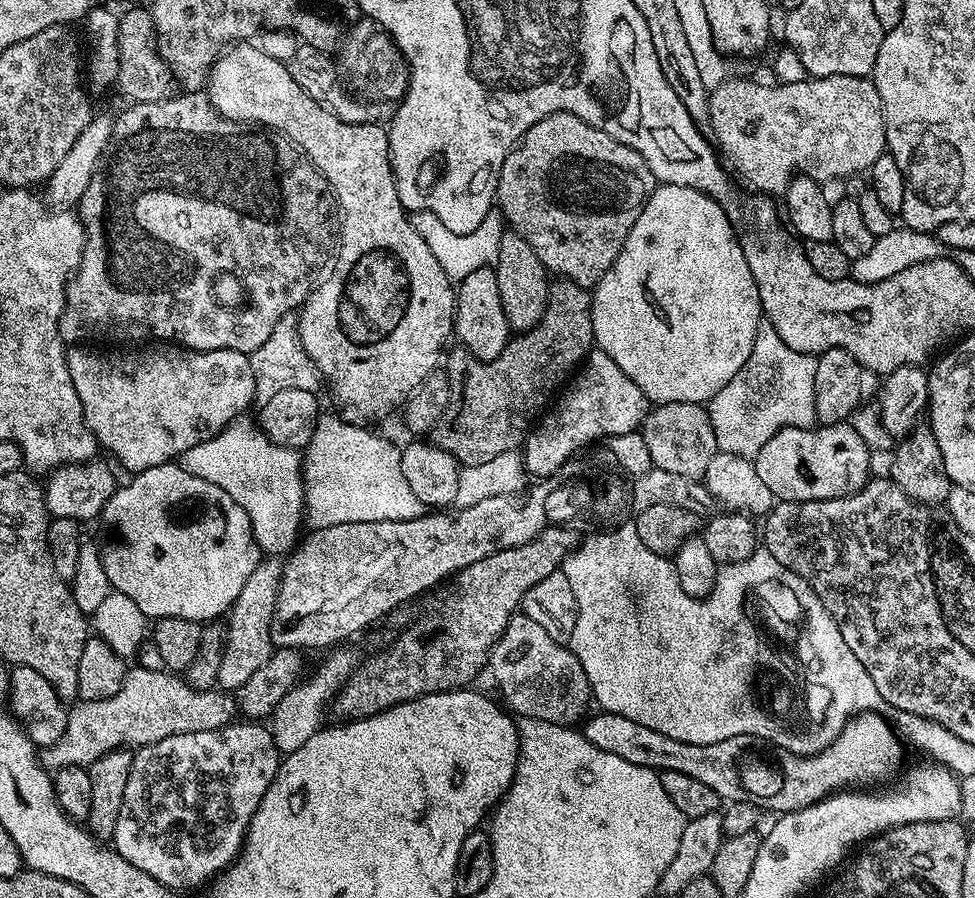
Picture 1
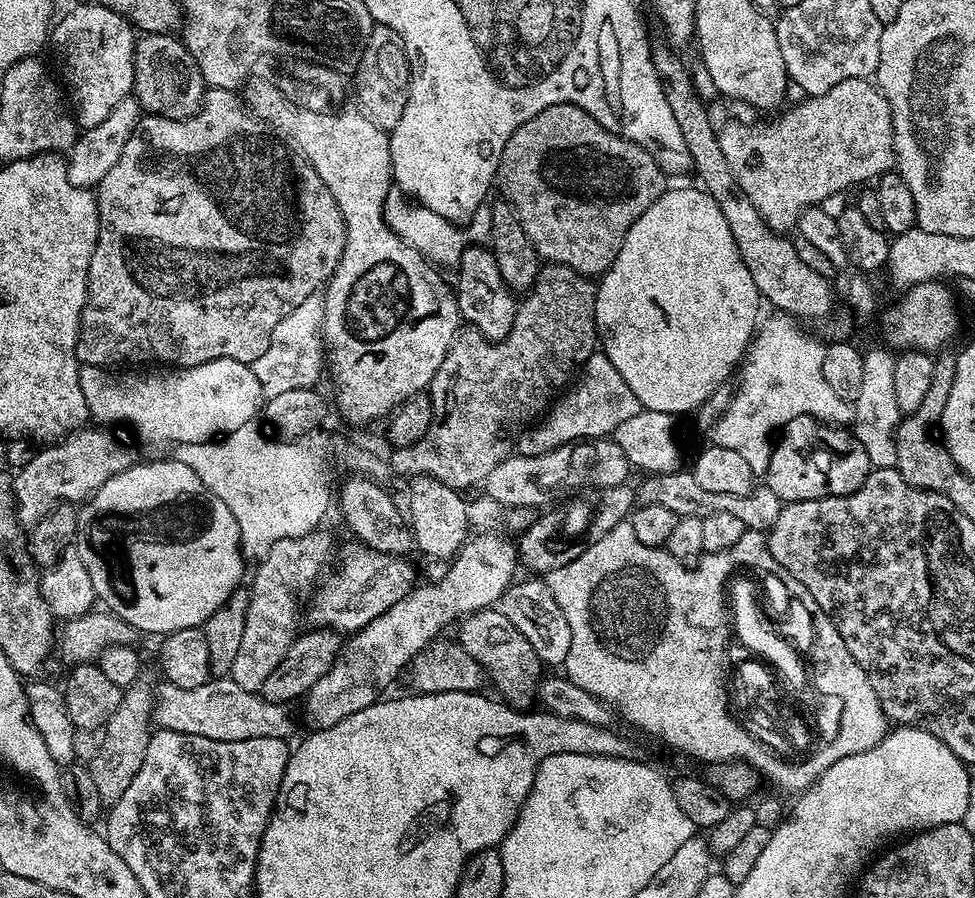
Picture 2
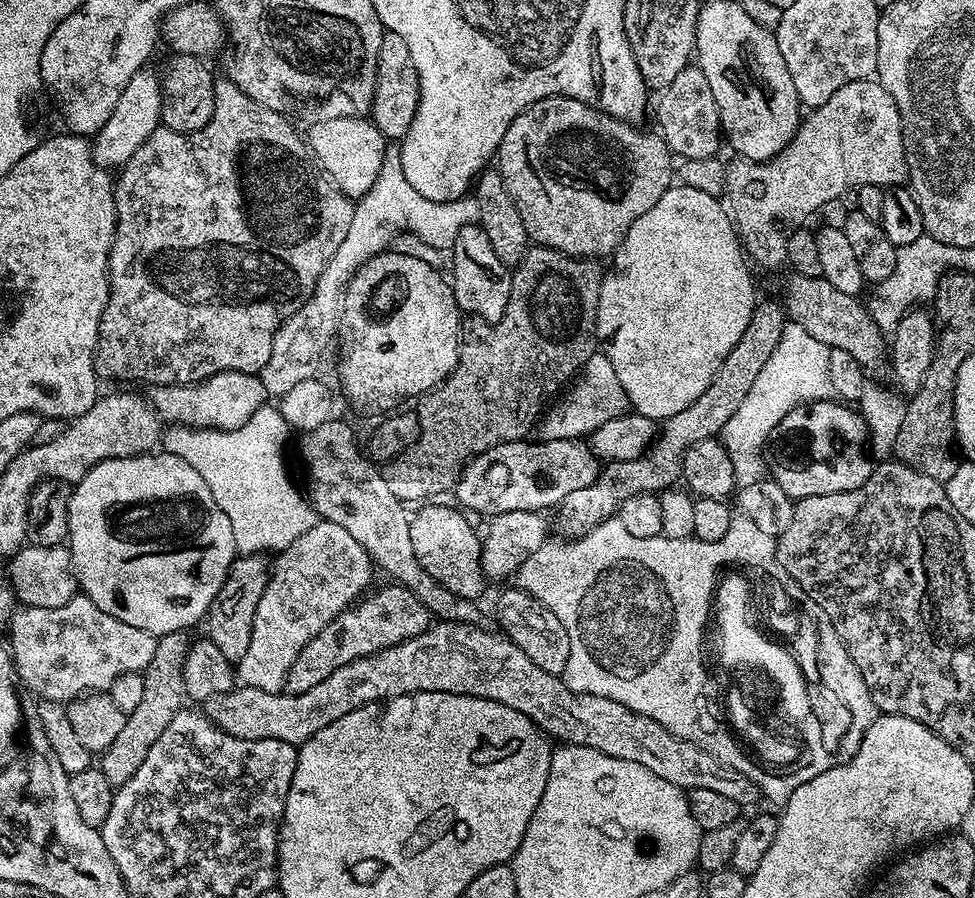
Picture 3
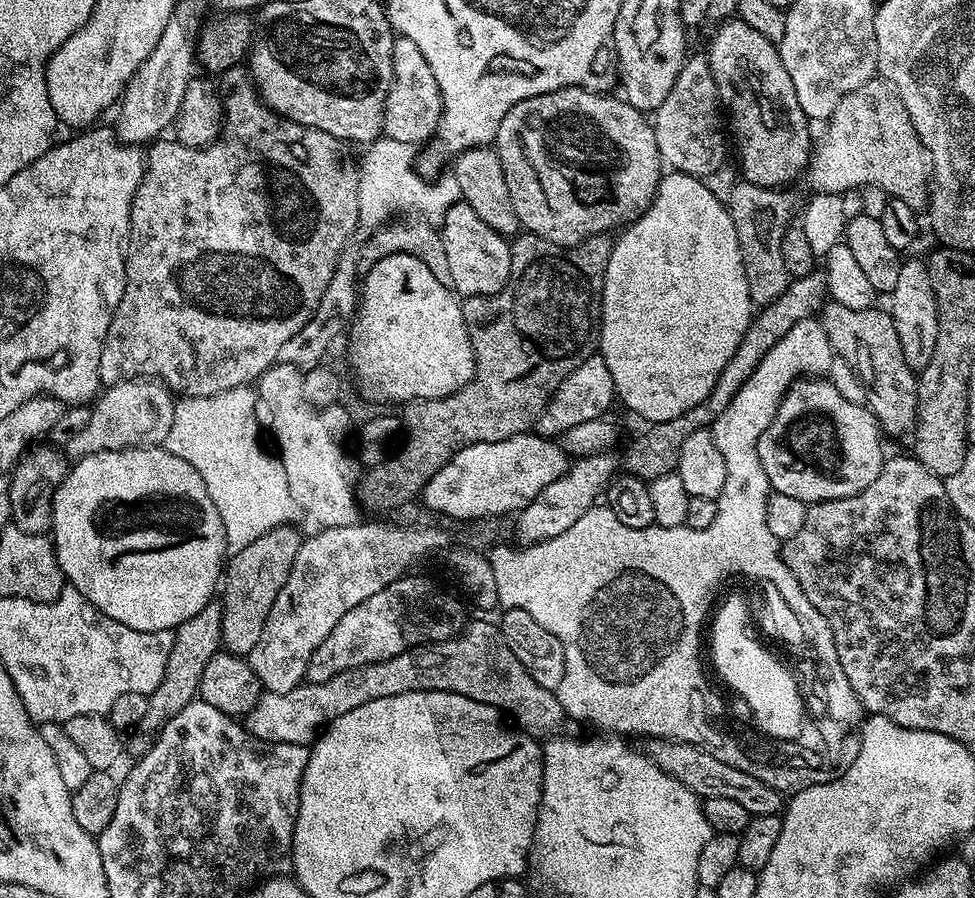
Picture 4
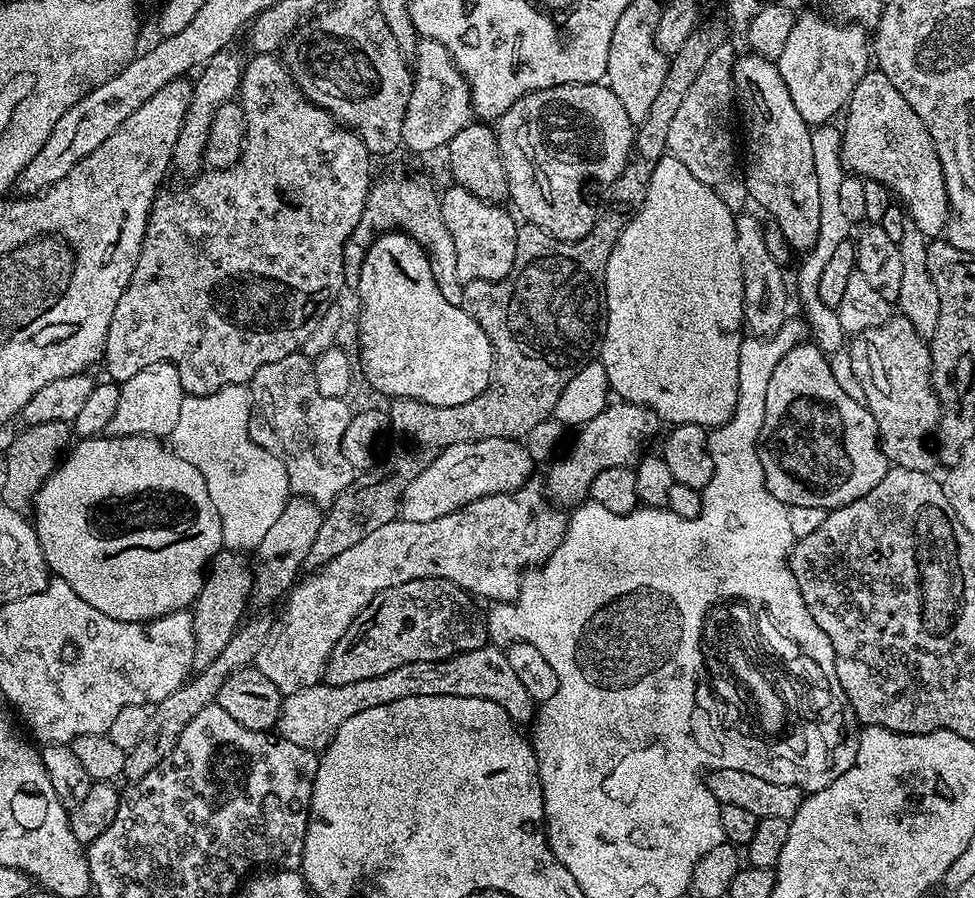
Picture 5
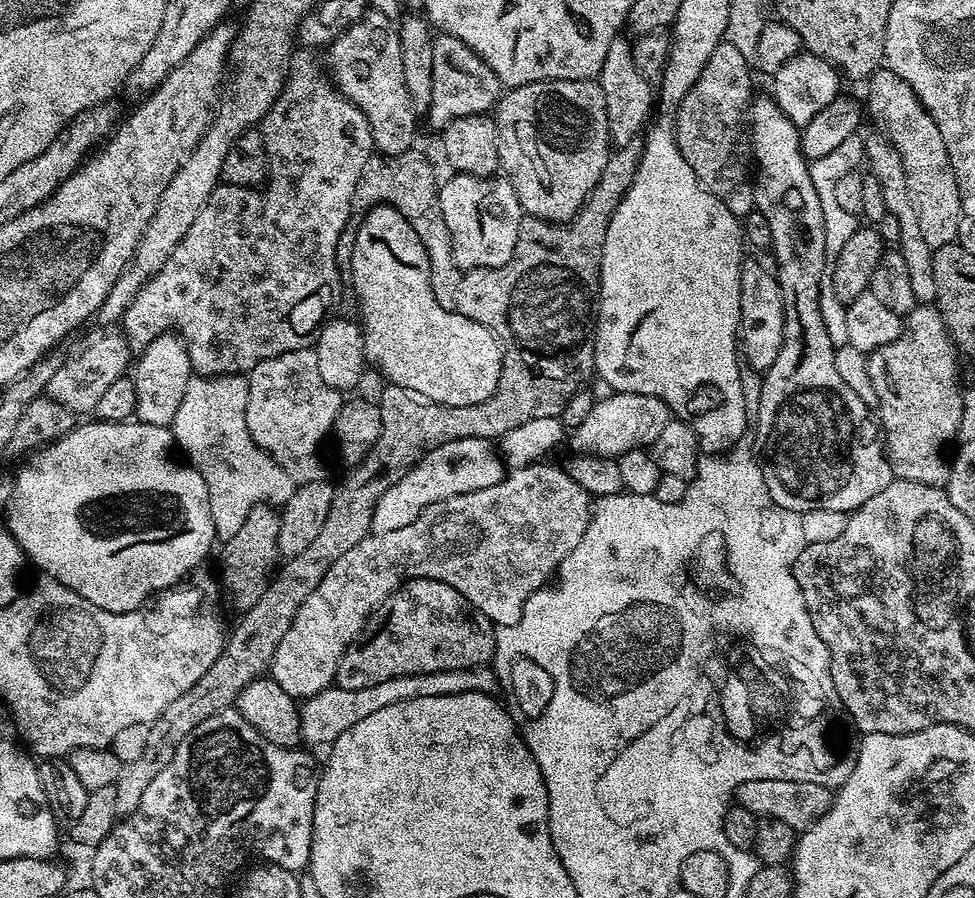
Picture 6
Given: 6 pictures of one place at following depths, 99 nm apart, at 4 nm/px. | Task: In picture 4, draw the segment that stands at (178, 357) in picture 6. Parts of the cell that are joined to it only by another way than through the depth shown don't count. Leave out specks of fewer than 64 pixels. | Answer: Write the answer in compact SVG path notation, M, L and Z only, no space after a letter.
M156 378L127 380L105 387L91 405L90 422L66 445L67 455L79 458L99 452L163 445L166 434L170 434L170 422L174 422L175 405L173 393Z

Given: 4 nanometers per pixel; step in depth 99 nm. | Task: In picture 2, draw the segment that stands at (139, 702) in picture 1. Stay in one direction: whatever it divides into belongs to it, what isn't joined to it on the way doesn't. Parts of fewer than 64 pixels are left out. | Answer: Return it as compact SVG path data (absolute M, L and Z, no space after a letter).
M210 678L194 690L161 683L156 689L154 720L160 728L182 734L198 734L218 742L238 742L246 738L278 738L288 740L292 732L291 707L270 702L260 692L242 690L231 678Z

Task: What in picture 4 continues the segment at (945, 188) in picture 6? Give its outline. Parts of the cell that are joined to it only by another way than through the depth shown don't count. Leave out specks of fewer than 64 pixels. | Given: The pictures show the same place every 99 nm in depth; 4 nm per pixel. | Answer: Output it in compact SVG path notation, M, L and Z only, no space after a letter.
M875 78L859 86L850 94L846 94L838 103L831 117L826 121L828 129L824 137L819 137L813 147L812 159L808 161L806 181L813 193L835 192L837 194L851 188L862 189L867 184L882 186L893 200L906 202L917 214L923 213L928 206L928 186L930 183L930 161L928 151L918 138L918 130L914 130L914 122L910 122L910 114L906 114L906 106L902 106L902 98L883 78Z

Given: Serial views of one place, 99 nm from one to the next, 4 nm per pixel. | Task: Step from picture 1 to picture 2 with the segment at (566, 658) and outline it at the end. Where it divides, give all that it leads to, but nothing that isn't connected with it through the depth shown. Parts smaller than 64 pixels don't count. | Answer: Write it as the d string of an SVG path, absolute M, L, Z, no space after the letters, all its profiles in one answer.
M495 607L484 608L481 612L472 612L459 621L460 636L458 643L484 667L487 677L496 683L501 697L517 710L529 707L531 700L538 696L538 685L542 679L542 663L532 641L527 640L514 625Z

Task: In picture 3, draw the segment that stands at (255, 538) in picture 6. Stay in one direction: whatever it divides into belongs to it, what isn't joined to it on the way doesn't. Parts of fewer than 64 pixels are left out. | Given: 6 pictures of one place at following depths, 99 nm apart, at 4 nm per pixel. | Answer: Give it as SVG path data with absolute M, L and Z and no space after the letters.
M187 631L171 632L157 639L154 658L150 658L150 666L146 666L142 673L144 677L142 699L138 701L134 711L125 715L124 725L118 733L118 738L110 742L105 752L99 753L98 767L102 770L102 774L106 774L106 782L119 786L134 778L134 774L138 774L138 766L146 762L146 754L150 754L150 746L154 746L154 742L162 738L162 730L166 730L174 714L178 714L185 707L184 663L189 643L190 636Z

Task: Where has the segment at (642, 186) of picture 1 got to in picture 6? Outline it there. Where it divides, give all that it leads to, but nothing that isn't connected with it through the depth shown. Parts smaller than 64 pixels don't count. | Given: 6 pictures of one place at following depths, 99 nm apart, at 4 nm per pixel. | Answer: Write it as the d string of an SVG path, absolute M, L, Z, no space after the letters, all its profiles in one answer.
M543 80L507 89L501 95L494 119L498 130L498 154L503 175L512 183L525 213L540 220L567 222L578 214L590 190L598 186L602 170L614 151L606 98L599 83L591 80Z

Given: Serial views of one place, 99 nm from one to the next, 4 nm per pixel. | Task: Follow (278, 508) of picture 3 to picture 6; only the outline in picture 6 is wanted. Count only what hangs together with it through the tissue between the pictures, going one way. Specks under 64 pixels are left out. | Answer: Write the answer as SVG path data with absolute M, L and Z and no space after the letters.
M192 375L186 386L186 394L178 406L178 414L174 414L171 424L172 439L177 449L184 451L183 459L191 467L202 474L202 482L206 482L206 490L210 498L210 518L214 518L214 530L217 541L223 542L234 538L234 534L246 522L246 514L252 508L264 505L282 506L293 494L294 482L274 462L272 456L267 456L254 442L250 430L246 426L246 402L248 401L247 375L239 376L197 376Z

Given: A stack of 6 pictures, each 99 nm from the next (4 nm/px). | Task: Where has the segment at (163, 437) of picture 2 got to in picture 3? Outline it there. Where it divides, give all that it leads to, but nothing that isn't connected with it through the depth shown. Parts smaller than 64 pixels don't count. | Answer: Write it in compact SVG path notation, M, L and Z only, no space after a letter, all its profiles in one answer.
M221 374L206 378L198 384L157 384L154 392L156 414L169 425L190 424L234 429L245 424L266 404L266 393L256 374Z

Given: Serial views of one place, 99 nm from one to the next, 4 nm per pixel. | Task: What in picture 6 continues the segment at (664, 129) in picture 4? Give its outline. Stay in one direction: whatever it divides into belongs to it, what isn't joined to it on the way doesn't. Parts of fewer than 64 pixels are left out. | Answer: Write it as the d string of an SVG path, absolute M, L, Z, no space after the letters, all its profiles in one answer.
M722 42L714 46L714 54L702 66L698 82L694 82L674 113L676 141L682 158L686 158L698 182L721 198L728 198L750 172L752 74L750 60L737 47Z

